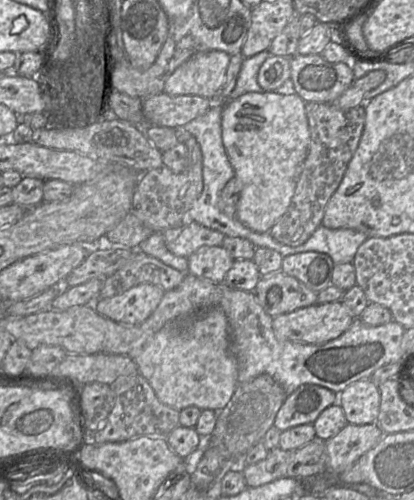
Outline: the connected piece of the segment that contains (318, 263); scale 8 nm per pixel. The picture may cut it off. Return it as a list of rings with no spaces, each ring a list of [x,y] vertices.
[[[311,251],[284,257],[281,271],[318,293],[332,284],[333,269],[327,254]]]

